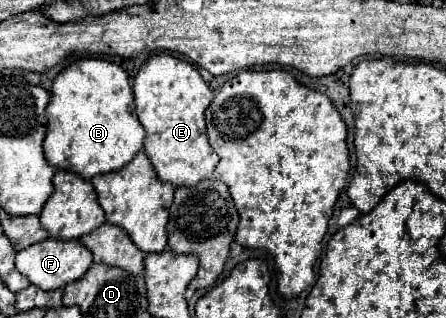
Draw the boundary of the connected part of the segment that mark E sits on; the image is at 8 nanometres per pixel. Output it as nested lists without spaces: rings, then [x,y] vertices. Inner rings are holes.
[[[156,54],[156,56],[150,56],[140,66],[134,78],[134,104],[136,104],[136,114],[146,130],[146,140],[144,140],[146,156],[150,158],[156,170],[156,176],[162,182],[170,182],[174,186],[192,186],[204,178],[214,176],[214,168],[220,158],[216,156],[216,152],[212,152],[208,144],[206,124],[204,124],[204,112],[212,102],[212,96],[214,94],[208,88],[208,84],[202,80],[200,72],[186,60],[174,58],[170,54]]]

